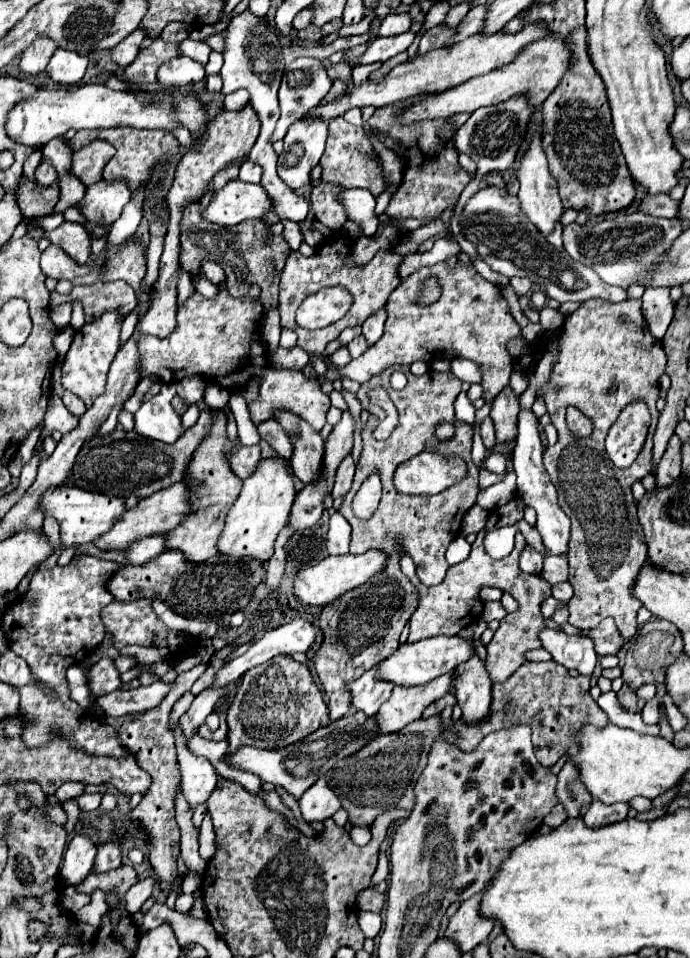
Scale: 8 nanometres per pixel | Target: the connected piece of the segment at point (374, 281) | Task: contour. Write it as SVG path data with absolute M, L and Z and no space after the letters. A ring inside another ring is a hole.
M334 235L334 237L324 239L324 243L316 249L316 253L312 257L304 257L298 251L292 251L292 255L288 257L286 267L282 271L282 277L280 277L280 307L278 309L280 309L280 315L282 315L282 325L296 325L295 314L298 305L308 295L316 293L318 289L336 287L336 285L348 289L354 301L352 301L352 307L348 309L348 313L340 321L332 323L330 327L316 329L316 331L308 331L308 329L302 329L302 327L292 327L298 335L298 345L304 351L324 355L326 343L334 341L340 335L342 329L362 325L370 313L384 307L384 301L388 301L388 295L392 293L392 289L396 289L396 285L400 285L400 279L396 275L396 267L398 267L400 261L402 261L400 255L380 251L380 253L374 255L374 259L368 265L356 267L350 259L350 243L342 235Z

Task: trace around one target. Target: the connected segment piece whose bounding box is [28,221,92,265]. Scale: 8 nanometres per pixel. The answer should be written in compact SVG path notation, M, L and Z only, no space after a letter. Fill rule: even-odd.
M64 221L60 227L56 227L54 231L46 233L38 227L32 227L28 231L28 235L32 237L48 237L52 243L56 243L60 249L64 249L78 265L84 265L90 257L90 233L80 225L80 223L70 223Z

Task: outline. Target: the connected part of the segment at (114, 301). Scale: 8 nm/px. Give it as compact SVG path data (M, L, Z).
M108 281L108 283L94 283L94 285L75 286L70 295L60 295L56 291L50 293L50 307L56 307L64 301L78 299L83 305L85 321L98 319L104 311L118 309L120 313L128 315L136 305L134 289L126 281Z

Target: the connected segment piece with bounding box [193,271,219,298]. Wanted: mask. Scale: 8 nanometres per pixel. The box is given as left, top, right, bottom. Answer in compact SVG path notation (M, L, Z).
M201 271L193 276L196 279L194 281L194 287L198 293L202 294L206 298L216 297L216 294L219 291L217 285L214 285L210 280L208 280Z

